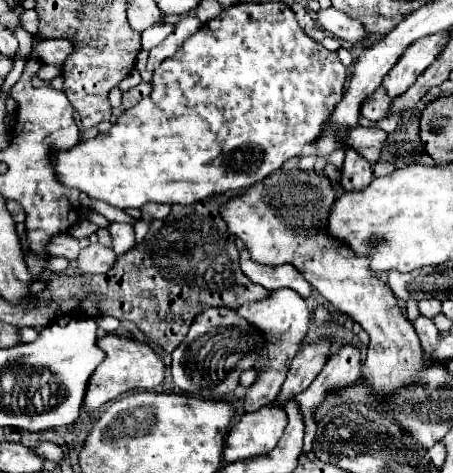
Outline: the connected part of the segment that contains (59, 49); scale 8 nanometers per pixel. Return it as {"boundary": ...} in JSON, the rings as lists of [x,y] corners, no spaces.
{"boundary":[[[48,39],[38,45],[36,53],[44,63],[62,67],[62,61],[66,61],[66,57],[74,53],[74,43],[66,39]]]}

